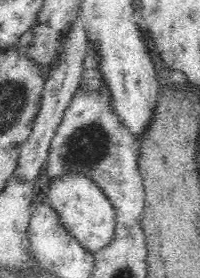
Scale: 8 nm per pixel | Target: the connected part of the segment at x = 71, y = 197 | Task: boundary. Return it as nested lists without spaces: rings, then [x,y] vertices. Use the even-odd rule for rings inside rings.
[[[65,174],[51,179],[48,192],[51,207],[57,212],[63,226],[87,252],[104,249],[116,233],[116,213],[105,193],[88,176]]]

